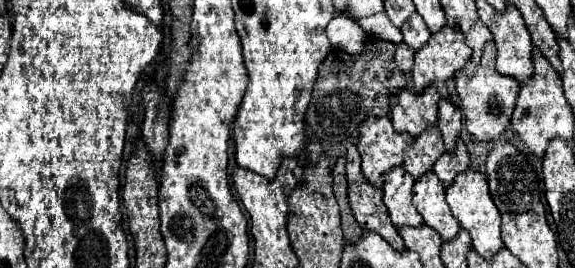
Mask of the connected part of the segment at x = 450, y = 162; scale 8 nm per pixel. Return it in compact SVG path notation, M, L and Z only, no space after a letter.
M459 137L457 147L455 147L453 151L445 151L445 153L437 159L437 163L433 165L433 171L435 171L437 177L443 181L443 185L449 187L449 185L453 183L455 175L461 173L461 171L465 171L469 165L471 165L471 163L469 163L467 147L465 147L463 139Z

